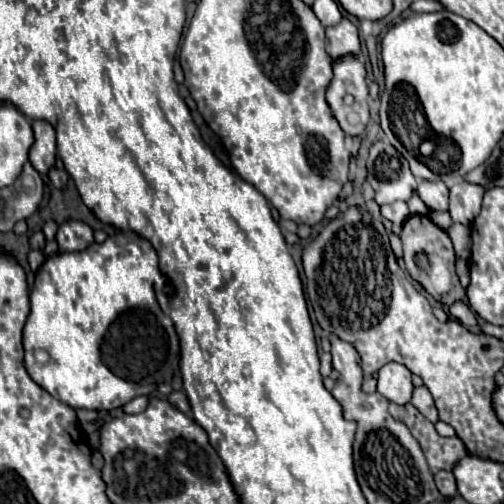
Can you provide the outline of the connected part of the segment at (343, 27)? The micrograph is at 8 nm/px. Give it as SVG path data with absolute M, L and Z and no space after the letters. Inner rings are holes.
M342 18L340 24L326 28L326 52L332 58L340 58L342 54L360 54L358 28L348 18Z

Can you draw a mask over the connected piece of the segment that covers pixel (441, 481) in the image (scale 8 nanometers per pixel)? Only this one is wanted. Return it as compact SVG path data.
M438 472L436 476L436 486L438 486L438 490L440 490L440 494L442 496L454 496L458 490L456 490L456 480L454 480L454 474L452 472Z

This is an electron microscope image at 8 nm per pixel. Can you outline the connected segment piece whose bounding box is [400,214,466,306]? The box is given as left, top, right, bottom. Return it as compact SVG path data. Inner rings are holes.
M422 214L408 216L406 222L404 222L400 240L402 240L402 246L404 246L404 266L406 266L408 274L416 282L420 282L428 294L432 294L444 306L450 306L456 300L466 296L466 290L460 286L456 270L454 270L456 254L454 254L454 248L452 248L452 240L440 226L436 226L428 216L422 216ZM446 266L448 266L448 286L446 284L442 286L440 280L436 282L436 276L438 278L446 276L446 270L444 270Z

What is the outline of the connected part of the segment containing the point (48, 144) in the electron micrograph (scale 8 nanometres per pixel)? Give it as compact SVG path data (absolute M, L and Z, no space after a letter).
M32 120L32 130L36 136L34 150L30 154L30 162L42 174L46 174L56 162L56 138L54 128L44 120Z

